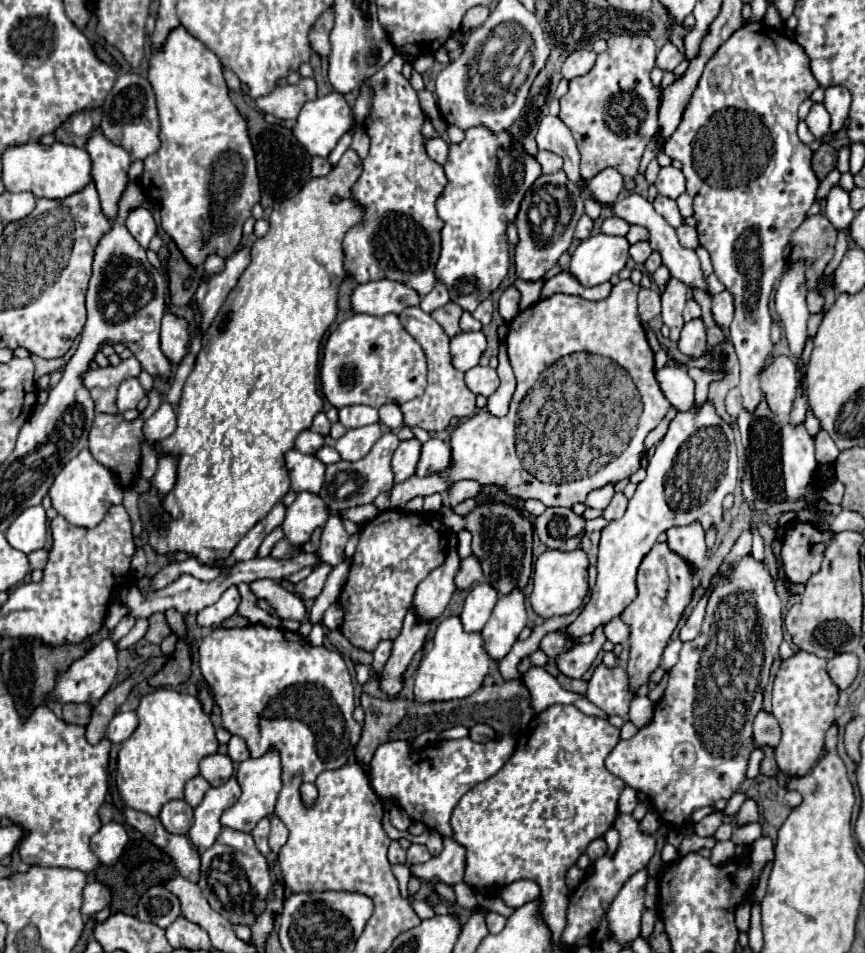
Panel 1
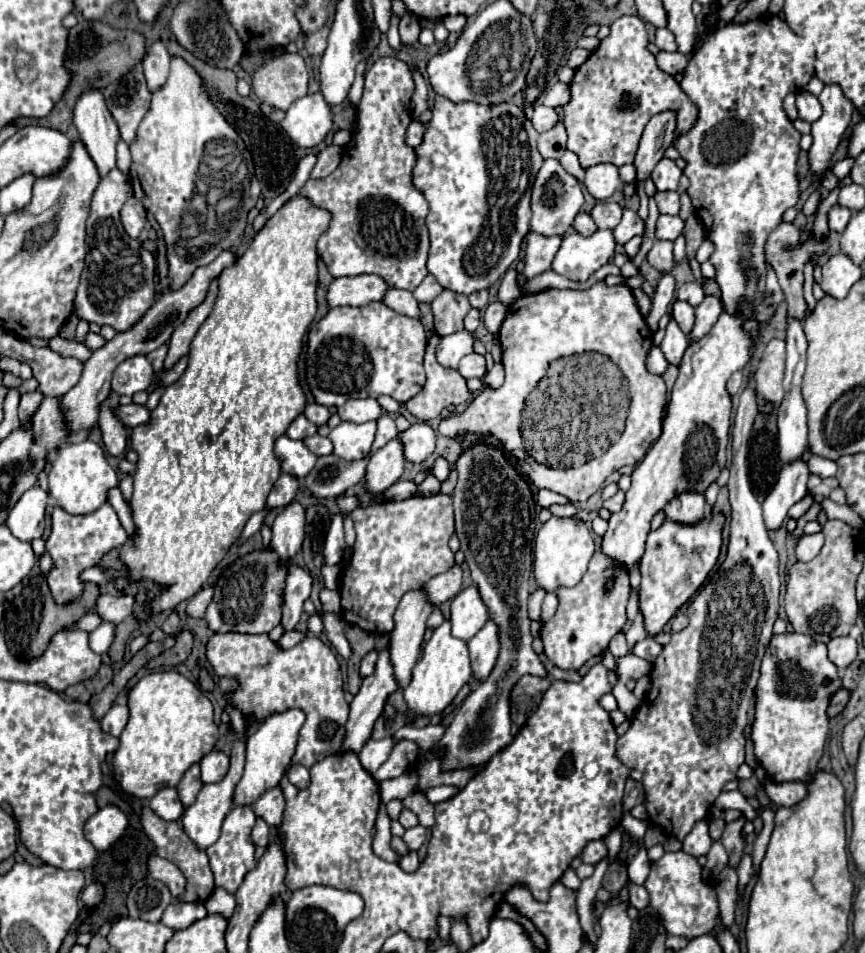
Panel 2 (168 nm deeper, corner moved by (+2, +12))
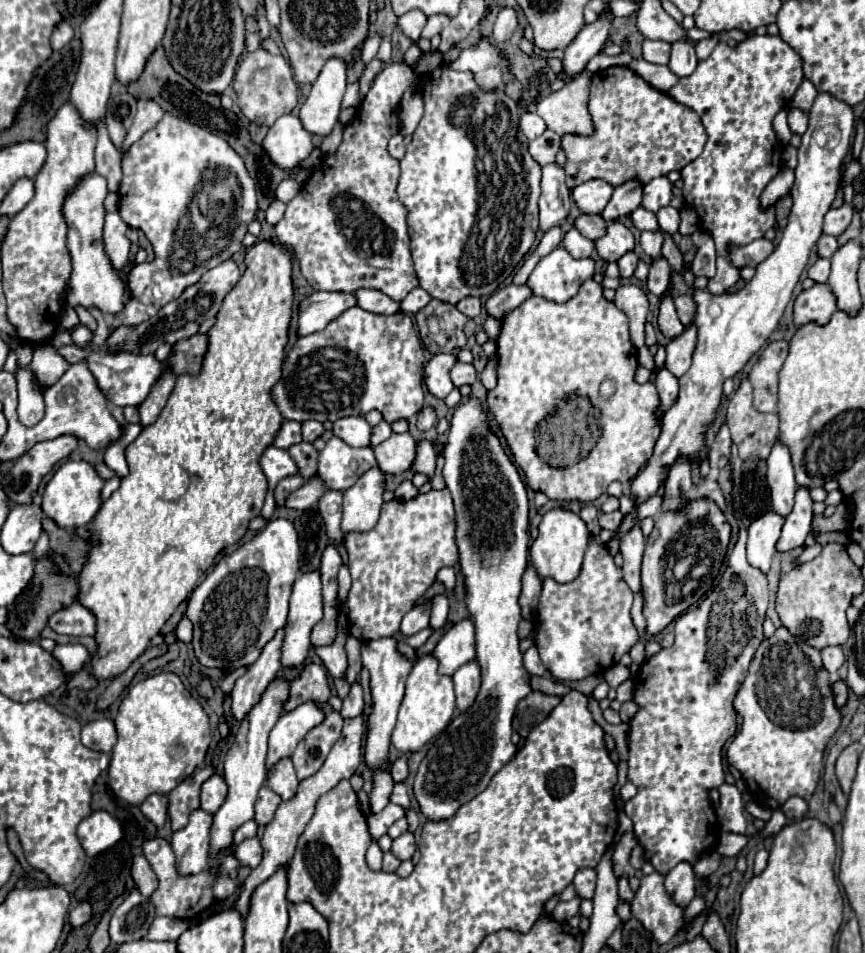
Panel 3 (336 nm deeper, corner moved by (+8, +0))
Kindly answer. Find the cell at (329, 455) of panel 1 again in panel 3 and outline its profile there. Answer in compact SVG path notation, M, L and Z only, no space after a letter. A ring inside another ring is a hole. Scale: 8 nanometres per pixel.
M300 442L294 444L292 448L288 448L288 454L292 456L292 460L296 462L300 474L304 478L312 478L316 474L318 468L318 452L310 442Z

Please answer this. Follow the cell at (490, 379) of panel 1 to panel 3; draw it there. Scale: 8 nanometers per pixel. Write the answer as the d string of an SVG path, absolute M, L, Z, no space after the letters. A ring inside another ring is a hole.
M456 362L454 368L450 370L450 378L454 382L454 386L462 386L462 384L474 384L476 380L476 370L472 364L462 364L462 362Z

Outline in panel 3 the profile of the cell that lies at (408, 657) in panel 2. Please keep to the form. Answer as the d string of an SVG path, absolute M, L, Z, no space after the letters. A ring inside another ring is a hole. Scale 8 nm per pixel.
M380 638L380 640L368 640L362 644L362 664L370 670L370 690L372 690L372 710L366 720L368 732L366 732L366 742L364 742L364 762L374 774L372 790L370 790L368 798L370 798L370 810L382 812L388 806L390 794L394 788L394 780L392 780L390 772L384 768L384 764L388 762L390 734L394 730L396 714L398 714L400 702L404 698L404 684L412 670L412 660L398 654L394 638Z

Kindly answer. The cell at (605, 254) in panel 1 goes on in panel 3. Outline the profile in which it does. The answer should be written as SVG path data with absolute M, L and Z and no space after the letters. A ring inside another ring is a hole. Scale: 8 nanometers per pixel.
M558 246L536 264L526 286L532 290L534 296L562 304L576 296L582 282L588 280L592 274L592 258L574 260L562 246Z

